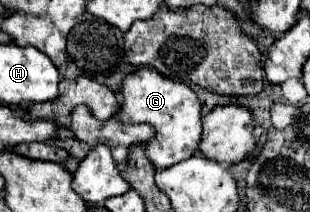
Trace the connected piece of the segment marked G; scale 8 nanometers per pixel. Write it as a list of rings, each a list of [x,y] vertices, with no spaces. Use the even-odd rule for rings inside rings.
[[[141,67],[129,73],[119,85],[119,111],[117,119],[123,123],[149,123],[155,129],[155,137],[147,141],[145,153],[155,169],[171,167],[183,159],[189,159],[201,139],[201,103],[197,95],[181,81],[165,79],[155,69]]]

